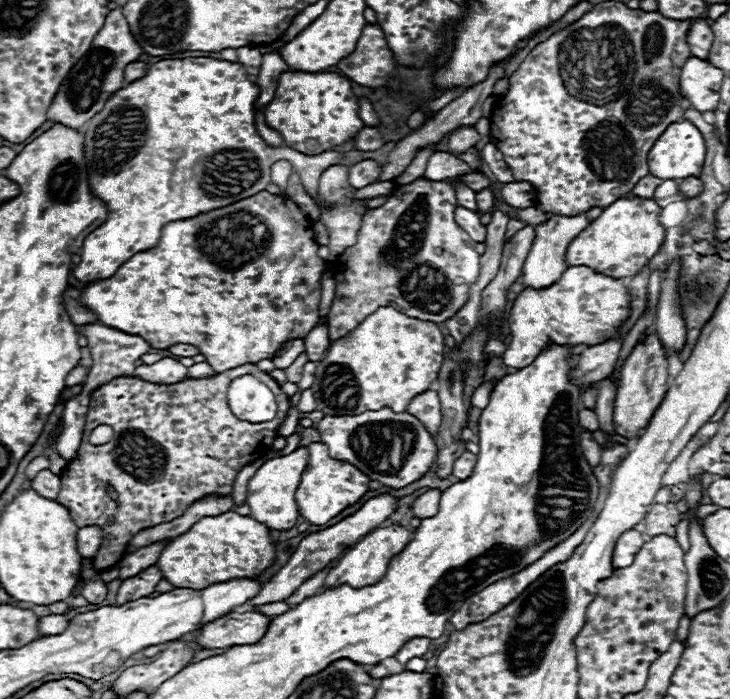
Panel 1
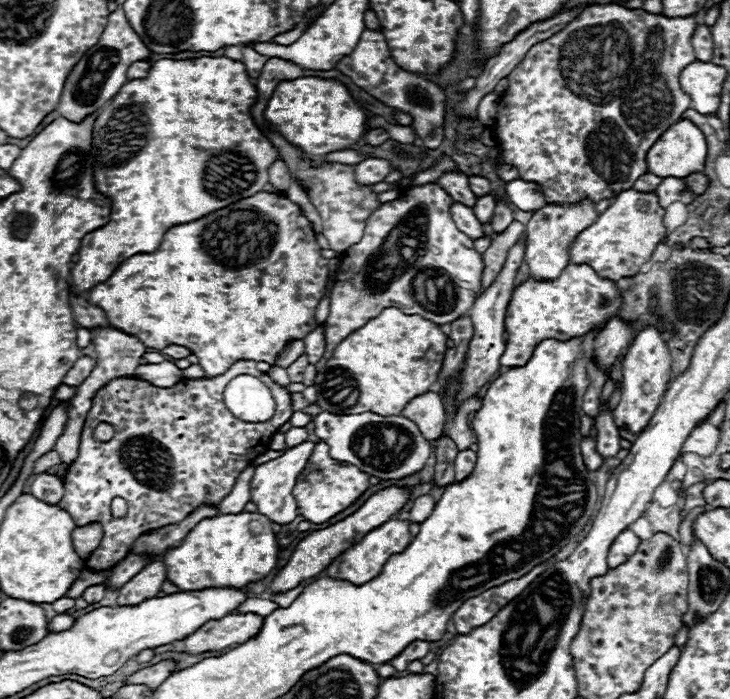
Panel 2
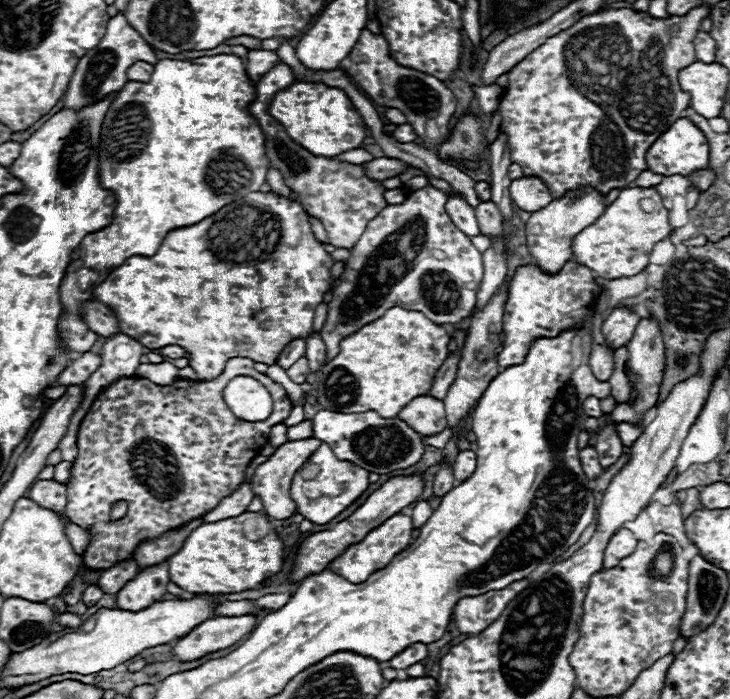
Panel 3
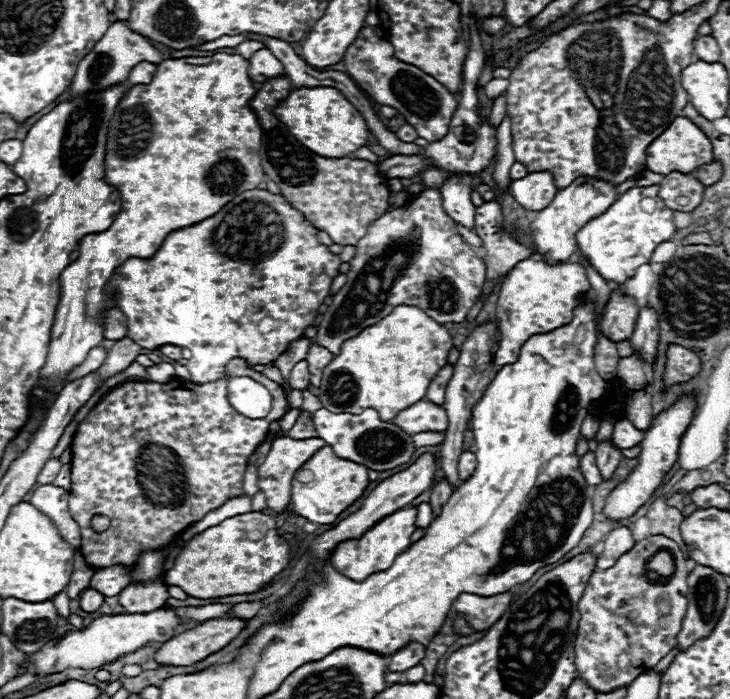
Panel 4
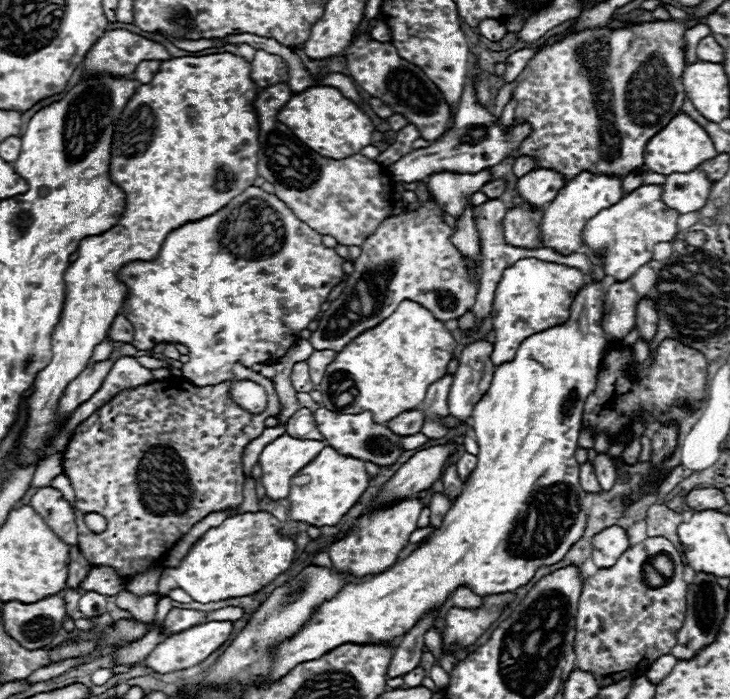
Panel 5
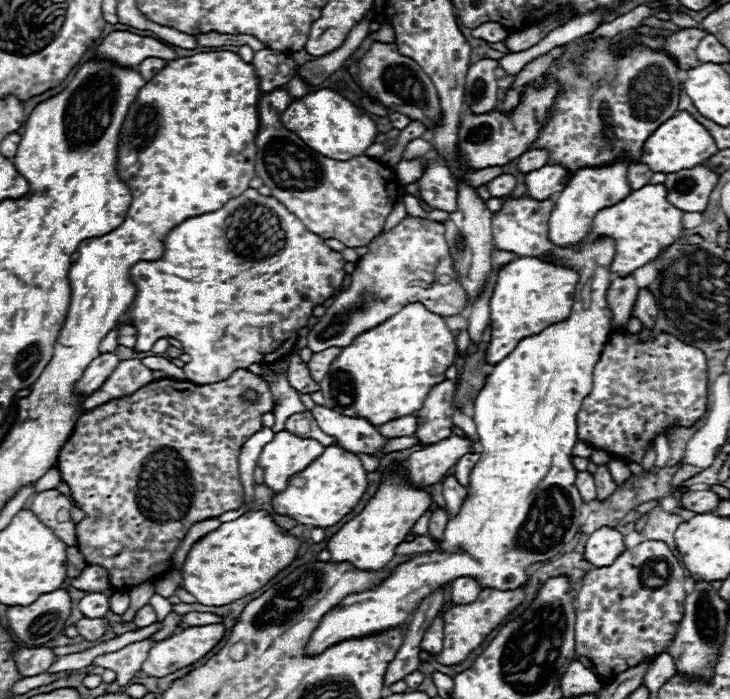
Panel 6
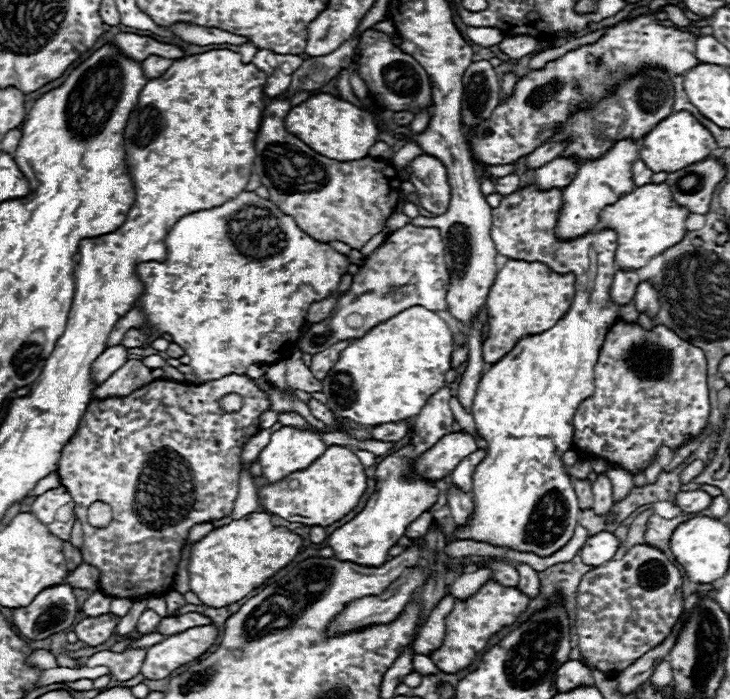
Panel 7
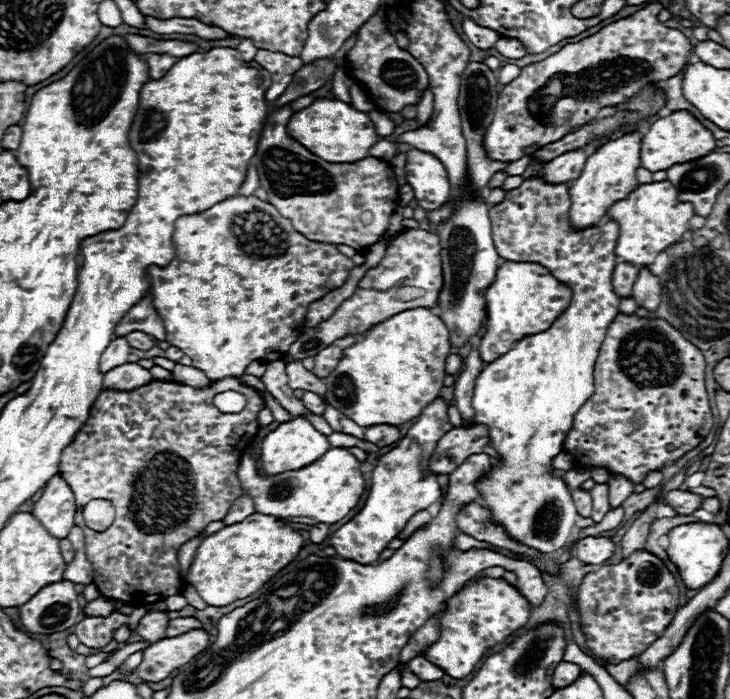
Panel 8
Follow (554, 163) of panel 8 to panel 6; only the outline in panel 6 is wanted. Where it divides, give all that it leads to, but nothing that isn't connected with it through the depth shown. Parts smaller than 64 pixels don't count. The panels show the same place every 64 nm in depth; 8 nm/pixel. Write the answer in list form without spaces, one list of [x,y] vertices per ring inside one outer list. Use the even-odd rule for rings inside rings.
[[[542,166],[538,170],[532,170],[524,176],[526,194],[534,200],[546,200],[558,192],[564,190],[568,184],[570,174],[562,166]]]

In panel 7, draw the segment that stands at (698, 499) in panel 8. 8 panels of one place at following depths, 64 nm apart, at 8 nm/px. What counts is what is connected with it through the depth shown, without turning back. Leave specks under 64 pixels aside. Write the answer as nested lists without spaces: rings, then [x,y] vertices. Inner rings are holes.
[[[692,490],[692,492],[680,492],[676,496],[676,506],[684,512],[690,512],[690,514],[698,514],[702,510],[706,510],[710,504],[712,504],[712,496],[704,490]]]

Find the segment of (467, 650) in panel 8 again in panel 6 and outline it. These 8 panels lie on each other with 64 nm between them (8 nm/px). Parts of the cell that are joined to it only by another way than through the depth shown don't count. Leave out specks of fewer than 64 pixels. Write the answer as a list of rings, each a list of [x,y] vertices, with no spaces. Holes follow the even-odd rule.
[[[522,588],[516,590],[482,590],[478,594],[478,600],[474,604],[468,606],[452,606],[446,614],[444,614],[444,648],[442,652],[436,656],[442,664],[458,664],[462,660],[466,660],[466,656],[478,648],[484,638],[524,600],[524,592]]]

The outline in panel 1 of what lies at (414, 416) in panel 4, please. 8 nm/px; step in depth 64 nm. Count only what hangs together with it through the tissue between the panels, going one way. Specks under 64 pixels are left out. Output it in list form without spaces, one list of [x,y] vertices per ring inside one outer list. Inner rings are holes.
[[[426,390],[424,394],[418,394],[416,398],[412,398],[412,402],[408,404],[406,410],[410,414],[416,414],[416,418],[420,418],[424,422],[424,426],[428,426],[428,430],[432,430],[432,434],[438,432],[442,408],[440,408],[438,394],[434,390]]]

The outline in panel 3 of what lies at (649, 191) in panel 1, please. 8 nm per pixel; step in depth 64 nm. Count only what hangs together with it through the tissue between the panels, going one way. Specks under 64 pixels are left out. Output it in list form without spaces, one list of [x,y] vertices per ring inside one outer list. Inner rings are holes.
[[[646,170],[644,174],[640,174],[640,178],[636,178],[636,182],[632,182],[634,188],[652,188],[656,184],[662,182],[662,176],[660,174],[654,174],[650,170]]]

